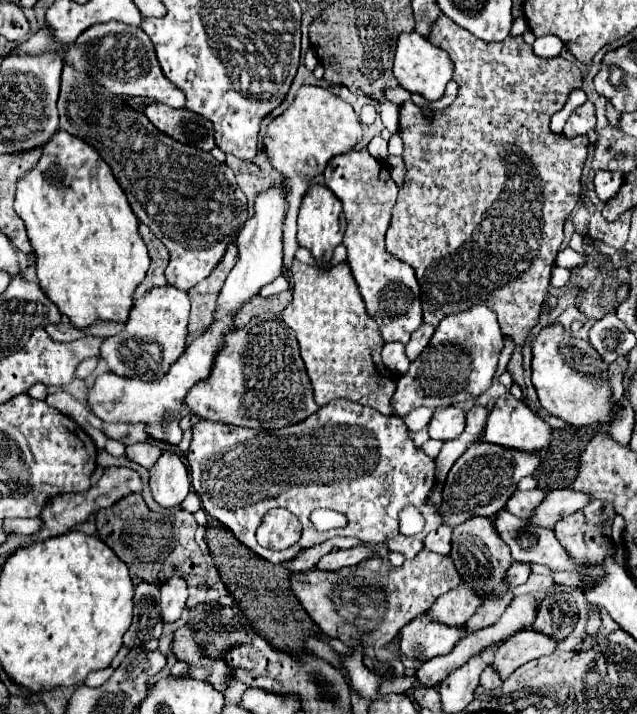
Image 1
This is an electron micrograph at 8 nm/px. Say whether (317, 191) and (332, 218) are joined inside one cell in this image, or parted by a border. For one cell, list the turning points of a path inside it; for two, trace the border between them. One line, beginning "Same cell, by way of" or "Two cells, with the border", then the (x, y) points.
Same cell, by way of (328, 218)

